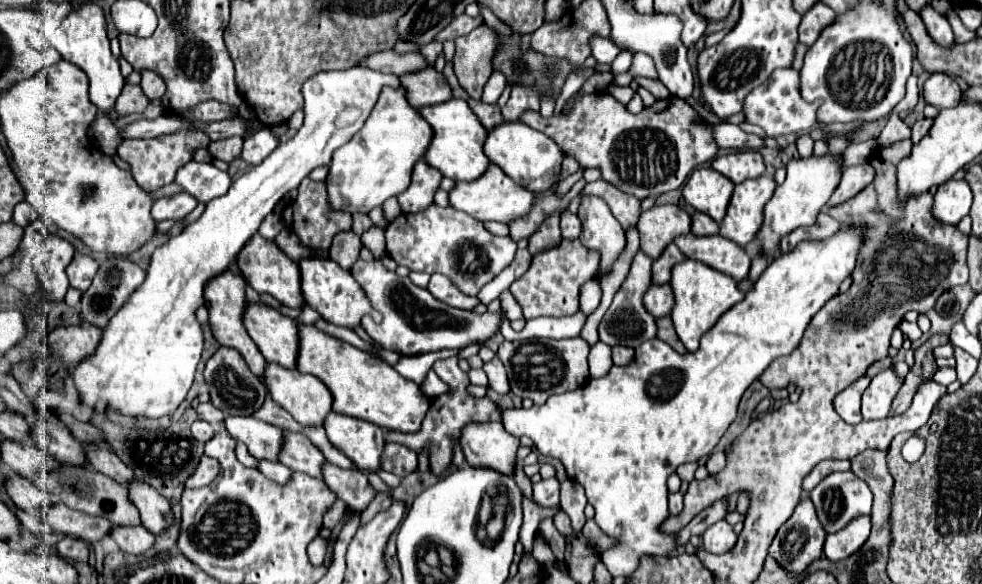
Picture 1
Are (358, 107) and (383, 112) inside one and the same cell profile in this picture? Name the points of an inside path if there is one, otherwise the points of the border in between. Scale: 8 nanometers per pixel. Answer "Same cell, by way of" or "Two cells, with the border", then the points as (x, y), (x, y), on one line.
Two cells, with the border (343, 144), (352, 140), (353, 136), (361, 130), (367, 118), (371, 115), (375, 104), (378, 102), (383, 88), (391, 87), (397, 89), (400, 87)

